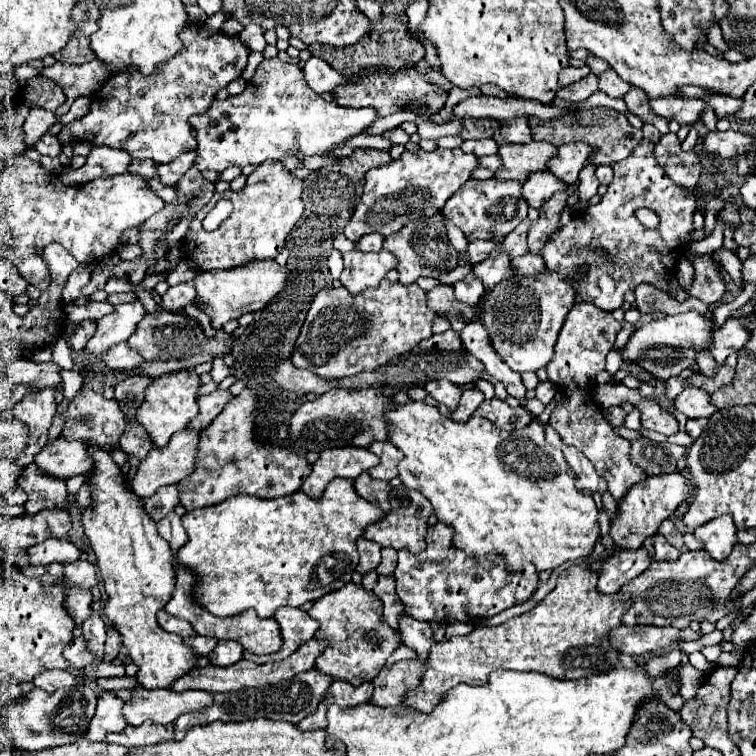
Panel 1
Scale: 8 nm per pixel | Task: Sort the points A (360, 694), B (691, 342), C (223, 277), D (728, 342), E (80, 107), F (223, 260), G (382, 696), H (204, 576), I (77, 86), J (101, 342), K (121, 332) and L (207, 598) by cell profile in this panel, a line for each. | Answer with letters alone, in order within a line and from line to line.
A
B
C
D
E
F
G
H L
I
J K

